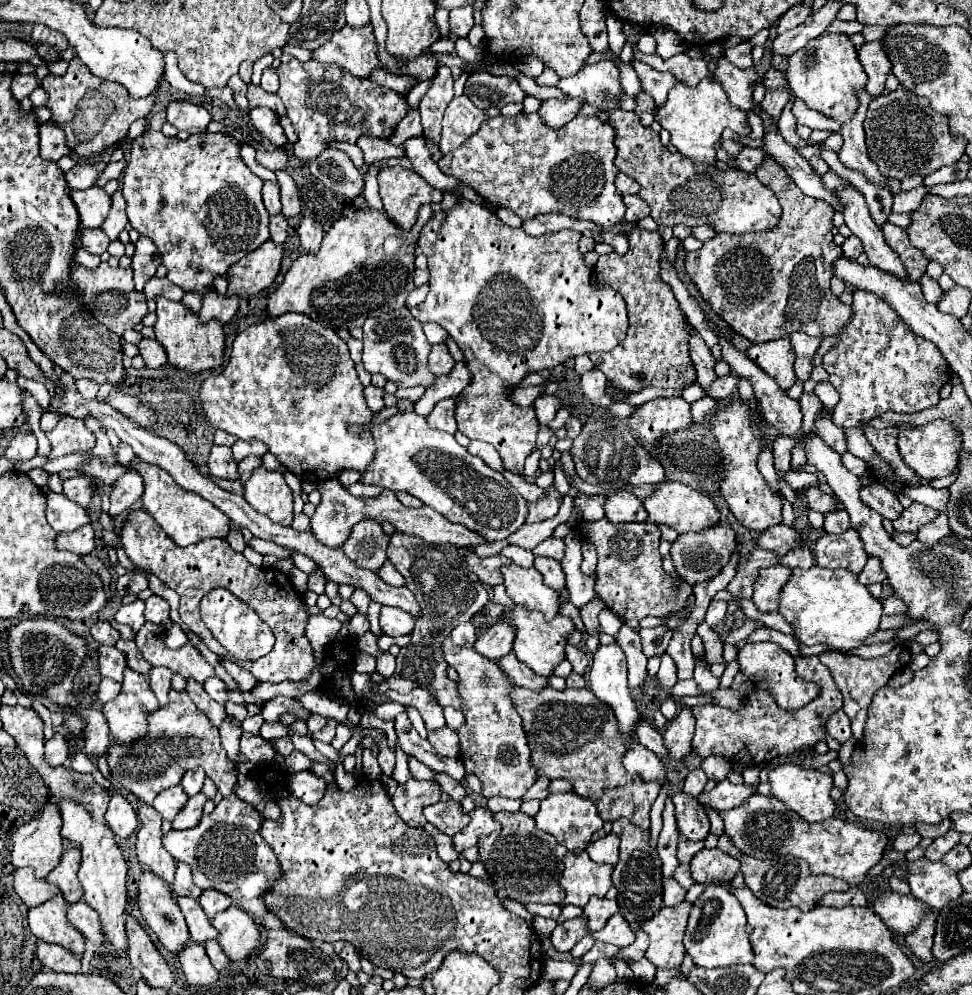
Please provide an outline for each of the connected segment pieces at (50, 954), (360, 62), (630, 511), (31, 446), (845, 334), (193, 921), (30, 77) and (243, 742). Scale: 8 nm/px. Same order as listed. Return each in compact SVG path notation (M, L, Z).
M38 940L38 950L36 956L40 958L40 962L50 968L52 972L80 972L80 958L76 954L72 954L70 950L58 946L58 944L48 944Z
M344 26L326 44L322 44L322 48L314 50L312 58L326 64L338 64L340 68L346 68L348 72L360 78L368 78L374 68L380 68L372 26Z
M618 492L608 496L606 502L606 518L612 522L646 522L648 512L632 492Z
M20 432L8 446L6 458L12 462L26 462L36 456L36 436L32 432Z
M854 290L852 308L854 316L836 334L838 342L822 358L830 384L840 392L840 402L834 408L834 424L852 428L888 410L914 414L936 406L942 386L950 380L942 352L930 340L916 336L884 300L870 296L870 292Z
M178 898L178 904L182 908L182 914L186 918L186 924L190 928L190 936L194 942L204 944L206 940L218 938L218 930L210 924L202 906L194 898Z
M14 74L14 80L12 80L12 92L18 100L22 100L24 96L28 96L34 88L38 88L38 78L36 74Z
M242 732L240 738L240 752L244 758L248 758L254 764L268 764L274 758L272 748L262 736L252 736L246 732Z

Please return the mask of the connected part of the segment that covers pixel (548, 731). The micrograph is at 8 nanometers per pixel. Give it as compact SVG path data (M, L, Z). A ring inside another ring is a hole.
M514 686L510 688L510 700L522 718L522 726L532 750L530 762L538 772L538 778L564 778L572 784L574 792L590 798L598 806L598 814L604 820L616 820L620 816L628 818L642 830L650 830L650 808L658 796L658 784L642 784L638 776L630 776L622 768L622 740L618 740L618 726L614 714L606 704L602 704L590 690L564 690L558 692L552 686L542 690L528 690Z

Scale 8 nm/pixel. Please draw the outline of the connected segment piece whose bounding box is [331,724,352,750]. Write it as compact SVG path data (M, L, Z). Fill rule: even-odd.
M338 724L336 726L336 734L335 738L332 741L331 745L336 749L340 750L340 748L349 740L351 737L351 730L344 725Z

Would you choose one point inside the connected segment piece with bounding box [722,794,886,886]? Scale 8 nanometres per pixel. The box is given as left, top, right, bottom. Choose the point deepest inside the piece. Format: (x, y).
(764, 826)

